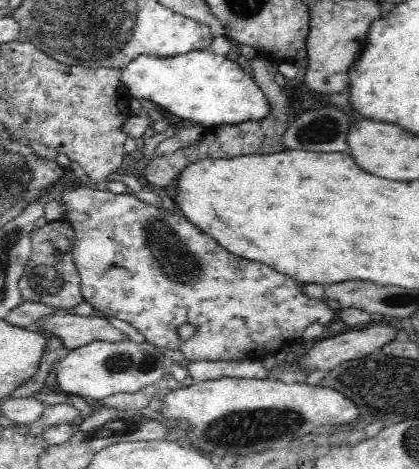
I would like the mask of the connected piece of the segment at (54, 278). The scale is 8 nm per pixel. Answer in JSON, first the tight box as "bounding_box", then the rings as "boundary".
{"bounding_box":[19,220,85,308],"boundary":[[[65,220],[47,223],[31,233],[32,253],[28,266],[19,279],[24,301],[42,302],[57,308],[74,308],[85,301],[80,274],[71,254],[75,239],[76,234],[71,223]]]}

